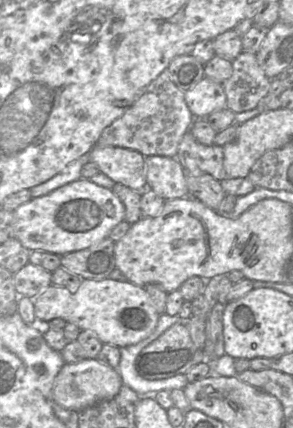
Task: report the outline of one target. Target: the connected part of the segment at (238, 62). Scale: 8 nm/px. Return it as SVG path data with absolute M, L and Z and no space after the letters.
M240 53L232 61L232 68L232 75L222 84L226 94L226 108L235 114L256 108L259 101L269 94L272 80L266 76L253 53Z

